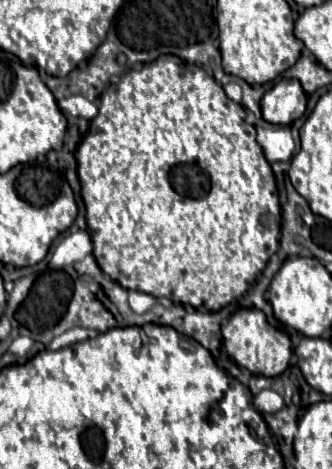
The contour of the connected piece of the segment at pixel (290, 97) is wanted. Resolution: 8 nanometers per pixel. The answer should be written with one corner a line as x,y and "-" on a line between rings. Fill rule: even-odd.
280,79
262,97
262,115
272,125
290,125
306,111
306,93
296,79

